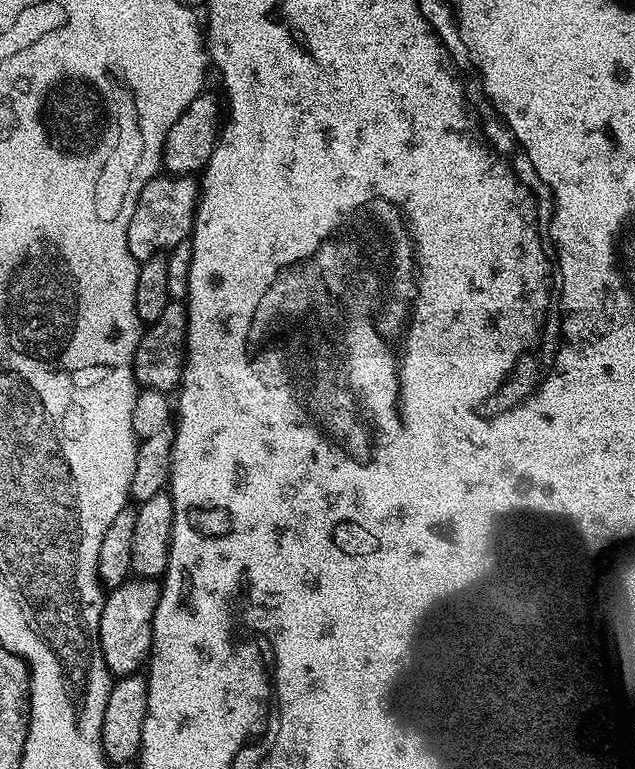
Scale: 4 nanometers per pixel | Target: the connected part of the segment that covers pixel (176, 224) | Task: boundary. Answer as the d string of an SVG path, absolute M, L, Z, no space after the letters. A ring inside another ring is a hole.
M160 174L153 178L135 200L134 216L130 218L128 249L132 257L138 262L150 260L153 256L178 246L178 242L189 239L196 222L197 199L197 181L187 175Z

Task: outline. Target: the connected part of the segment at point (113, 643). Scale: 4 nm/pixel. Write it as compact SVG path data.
M129 578L122 586L111 589L105 595L100 615L100 649L104 655L104 666L113 677L130 676L145 667L152 651L152 623L160 601L161 585L152 578Z

